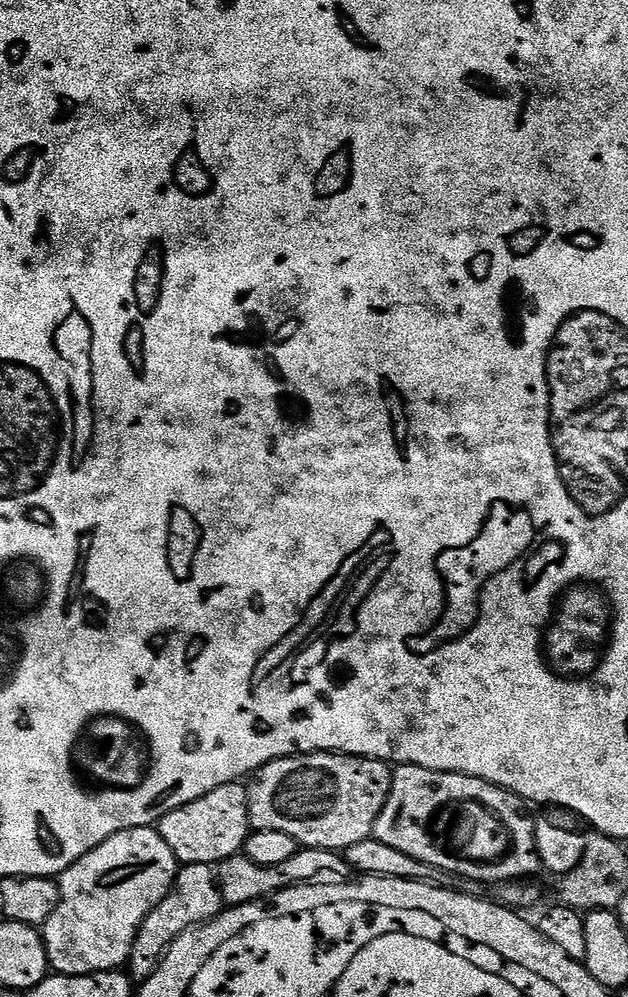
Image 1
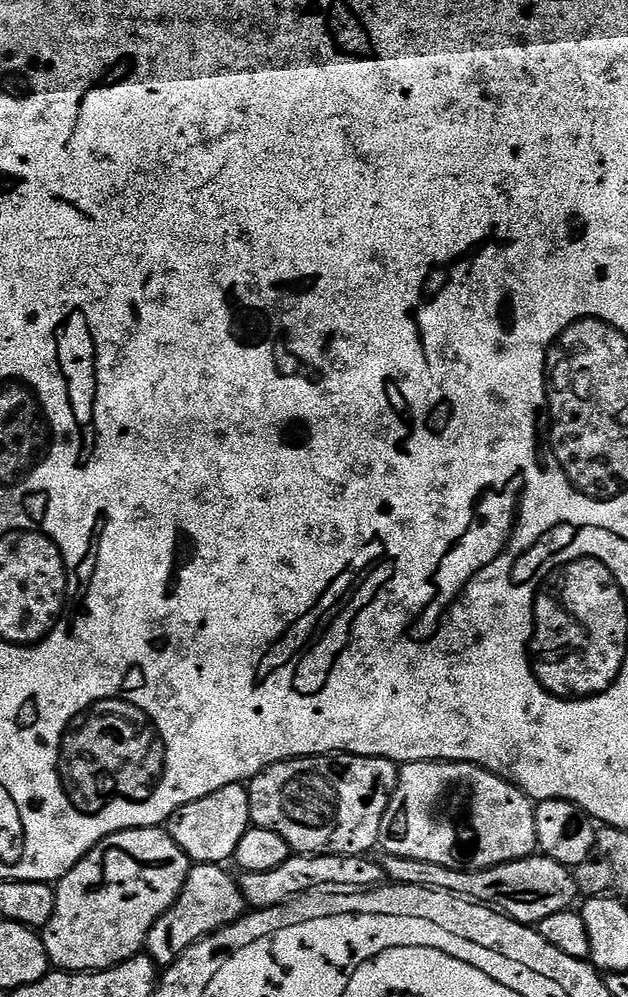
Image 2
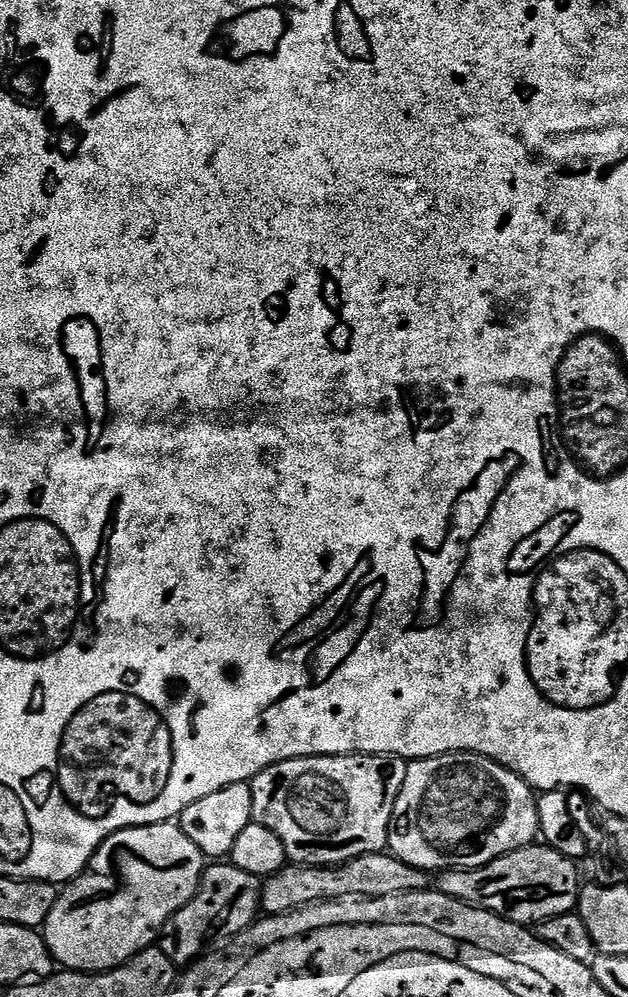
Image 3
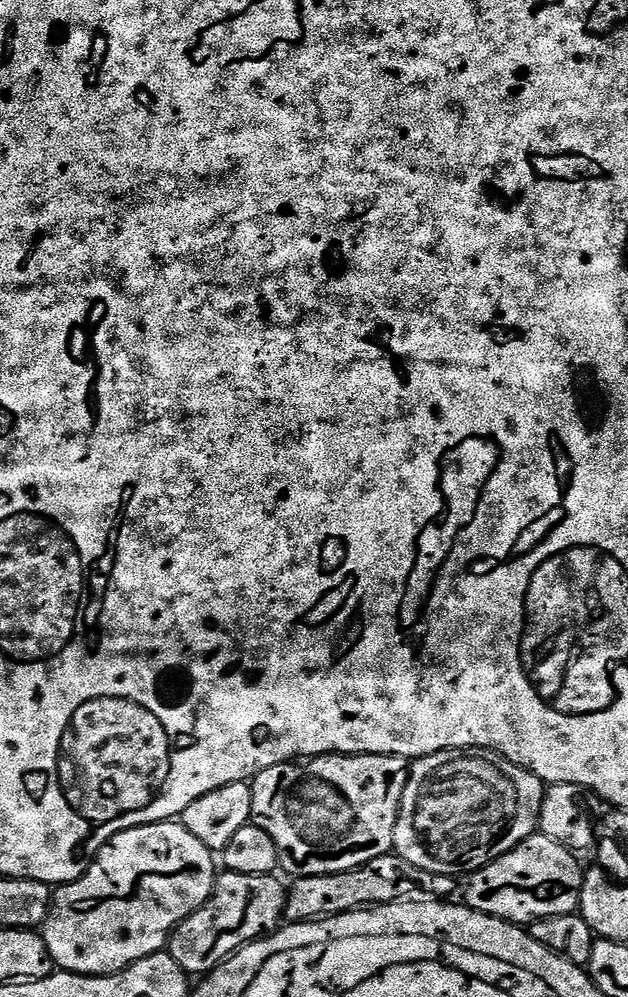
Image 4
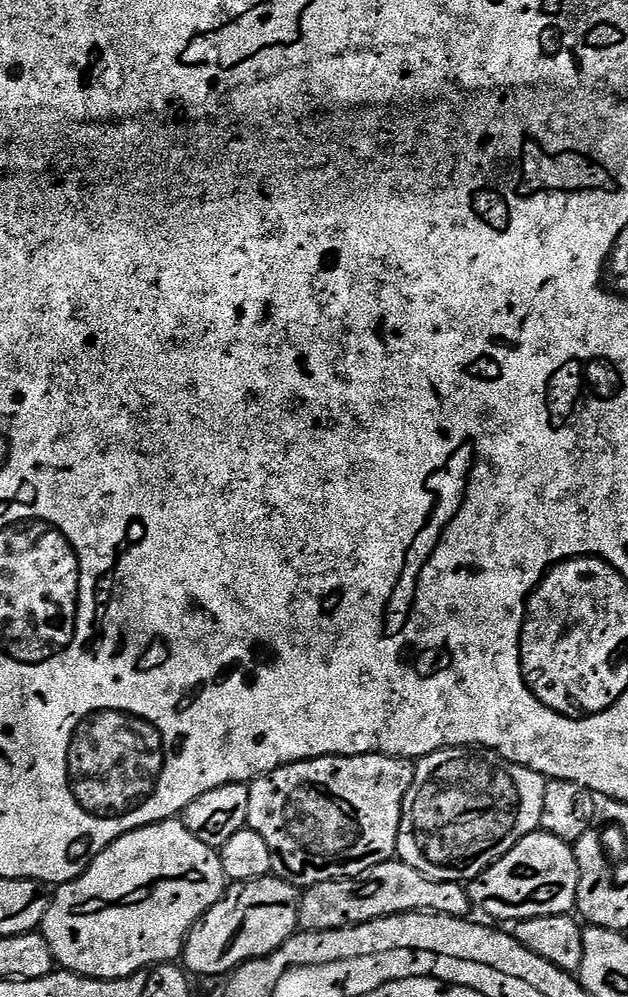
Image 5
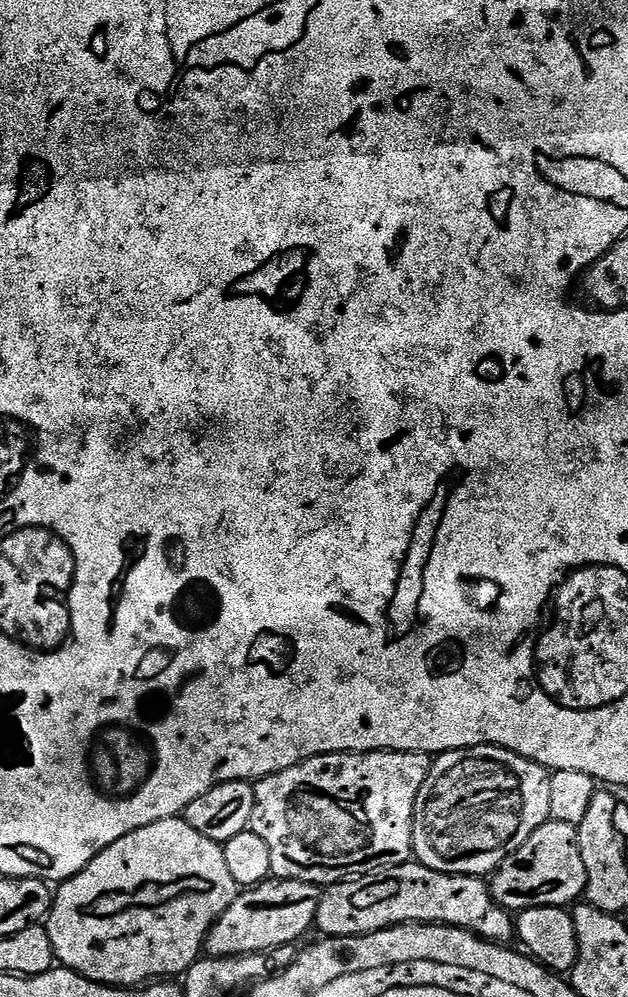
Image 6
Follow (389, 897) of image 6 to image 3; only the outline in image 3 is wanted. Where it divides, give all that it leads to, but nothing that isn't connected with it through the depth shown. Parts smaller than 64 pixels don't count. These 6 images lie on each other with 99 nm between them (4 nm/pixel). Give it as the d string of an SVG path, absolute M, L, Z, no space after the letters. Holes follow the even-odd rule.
M387 851L354 858L331 868L285 866L280 872L267 877L260 889L260 907L269 916L285 916L309 904L349 898L399 896L402 892L423 892L429 887L429 873L402 862Z

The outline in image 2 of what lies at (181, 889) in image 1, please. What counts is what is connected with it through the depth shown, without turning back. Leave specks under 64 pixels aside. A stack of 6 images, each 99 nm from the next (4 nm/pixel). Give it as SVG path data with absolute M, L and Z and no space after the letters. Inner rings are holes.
M192 864L189 867L188 877L178 898L170 910L166 910L166 914L154 922L148 935L146 952L157 966L173 964L190 946L207 936L213 936L245 915L244 895L237 877L231 876L226 869L218 864Z

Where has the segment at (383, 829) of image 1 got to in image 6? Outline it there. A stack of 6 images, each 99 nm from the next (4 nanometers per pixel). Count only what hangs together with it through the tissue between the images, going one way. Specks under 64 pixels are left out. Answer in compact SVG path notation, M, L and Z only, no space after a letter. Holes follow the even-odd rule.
M483 744L477 748L459 748L439 753L432 761L426 782L418 790L412 823L412 854L430 870L455 876L487 877L505 860L538 826L550 819L549 769L533 760L522 758L505 748Z

